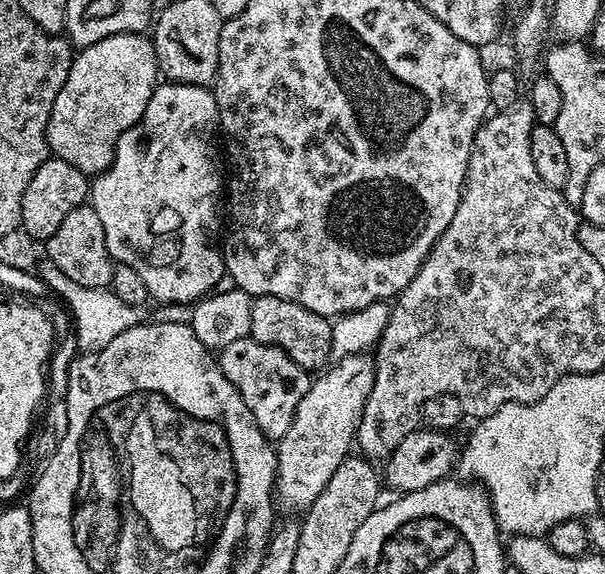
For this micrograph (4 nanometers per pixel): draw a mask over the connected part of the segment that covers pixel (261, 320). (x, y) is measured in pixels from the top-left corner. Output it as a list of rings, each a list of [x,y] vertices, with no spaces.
[[[272,295],[252,300],[250,336],[260,343],[274,345],[284,351],[301,369],[318,371],[331,360],[332,331],[331,318],[316,315],[316,311],[308,311],[308,307],[300,307],[300,303],[281,301]]]

